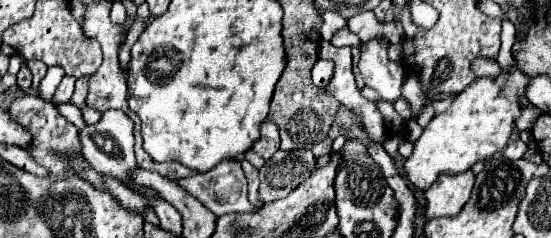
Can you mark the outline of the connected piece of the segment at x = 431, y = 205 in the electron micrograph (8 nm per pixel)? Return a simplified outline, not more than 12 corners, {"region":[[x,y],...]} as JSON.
{"region":[[439,175],[425,191],[425,215],[457,215],[471,197],[475,175]]}

